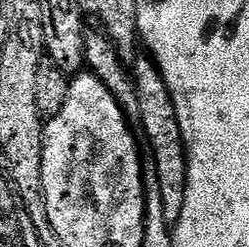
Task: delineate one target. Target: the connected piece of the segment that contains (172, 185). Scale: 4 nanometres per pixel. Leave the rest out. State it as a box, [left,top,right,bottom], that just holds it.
[132,57,188,225]

